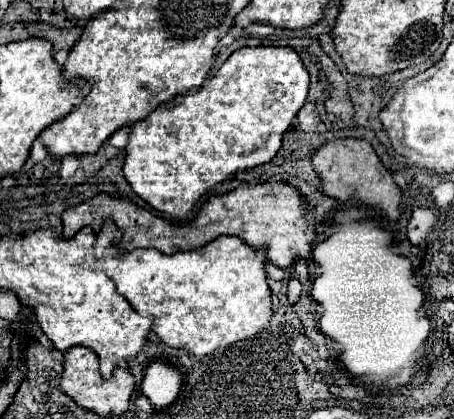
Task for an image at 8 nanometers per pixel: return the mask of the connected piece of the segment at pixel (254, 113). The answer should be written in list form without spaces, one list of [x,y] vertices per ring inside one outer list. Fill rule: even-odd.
[[[242,48],[236,50],[220,72],[210,76],[204,86],[192,94],[178,94],[174,100],[160,104],[144,120],[130,126],[128,144],[124,148],[124,178],[132,190],[154,210],[176,220],[186,220],[198,198],[238,170],[254,168],[270,162],[282,144],[282,134],[290,128],[292,118],[302,108],[308,94],[308,70],[292,48]]]

